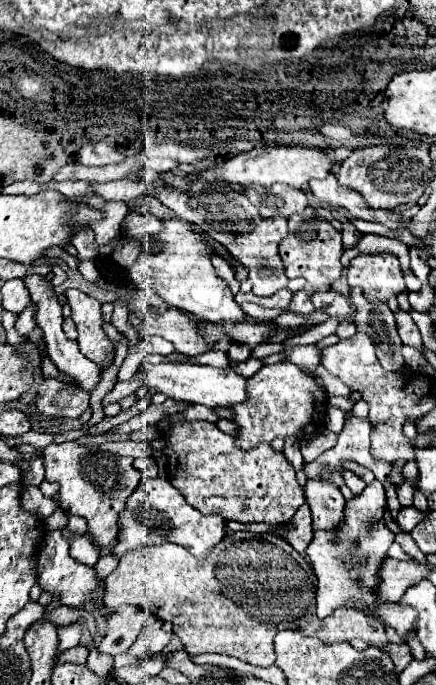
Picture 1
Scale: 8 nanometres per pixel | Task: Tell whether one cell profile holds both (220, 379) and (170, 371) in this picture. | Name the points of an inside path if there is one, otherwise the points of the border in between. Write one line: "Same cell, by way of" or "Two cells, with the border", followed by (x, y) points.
Same cell, by way of (195, 374)

